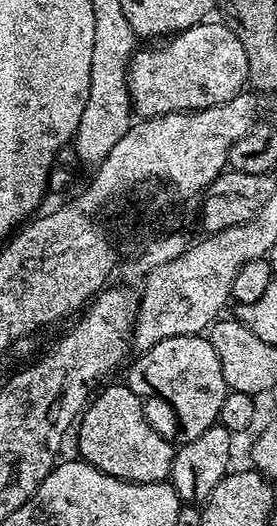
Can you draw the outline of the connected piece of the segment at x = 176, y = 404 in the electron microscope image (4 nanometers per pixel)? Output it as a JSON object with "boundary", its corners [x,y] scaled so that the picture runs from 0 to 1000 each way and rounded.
{"boundary":[[[726,635],[603,643],[545,658],[527,669],[505,671],[491,681],[498,684],[480,694],[477,690],[462,694],[462,700],[469,698],[466,717],[458,717],[466,740],[502,755],[556,753],[560,759],[585,760],[625,781],[625,791],[639,797],[639,821],[653,827],[657,838],[718,833],[740,817],[787,804],[791,772],[805,772],[805,757],[819,740],[805,703],[791,696],[791,673],[776,673],[751,643]]]}

